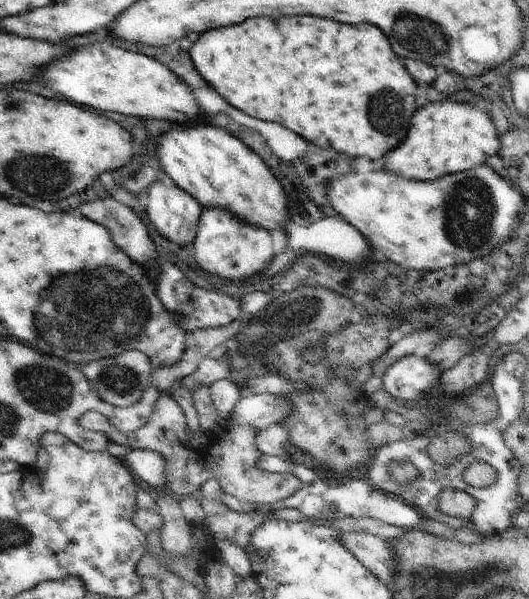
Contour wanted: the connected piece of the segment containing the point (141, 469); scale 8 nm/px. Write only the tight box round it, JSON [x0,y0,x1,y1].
[122,449,165,488]

